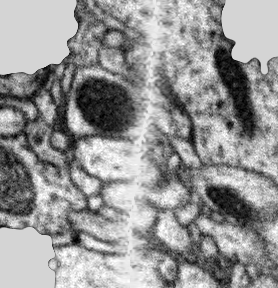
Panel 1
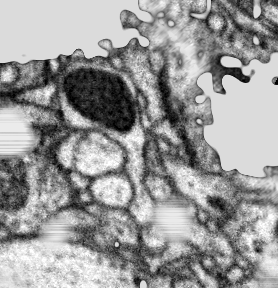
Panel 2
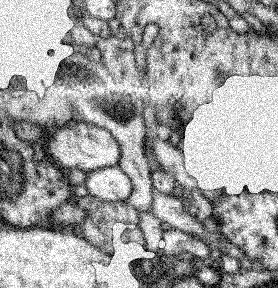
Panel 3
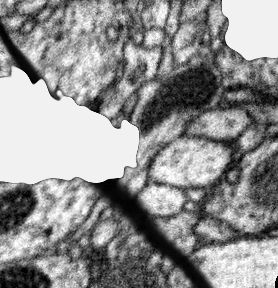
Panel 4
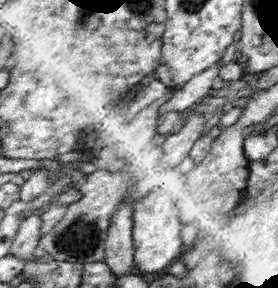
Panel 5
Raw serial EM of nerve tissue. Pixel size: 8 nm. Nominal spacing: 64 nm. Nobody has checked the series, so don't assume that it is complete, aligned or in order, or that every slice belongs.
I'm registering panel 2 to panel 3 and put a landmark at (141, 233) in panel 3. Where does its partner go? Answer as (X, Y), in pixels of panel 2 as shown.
(136, 238)

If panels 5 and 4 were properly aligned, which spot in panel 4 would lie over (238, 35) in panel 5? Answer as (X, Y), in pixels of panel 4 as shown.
(59, 247)

